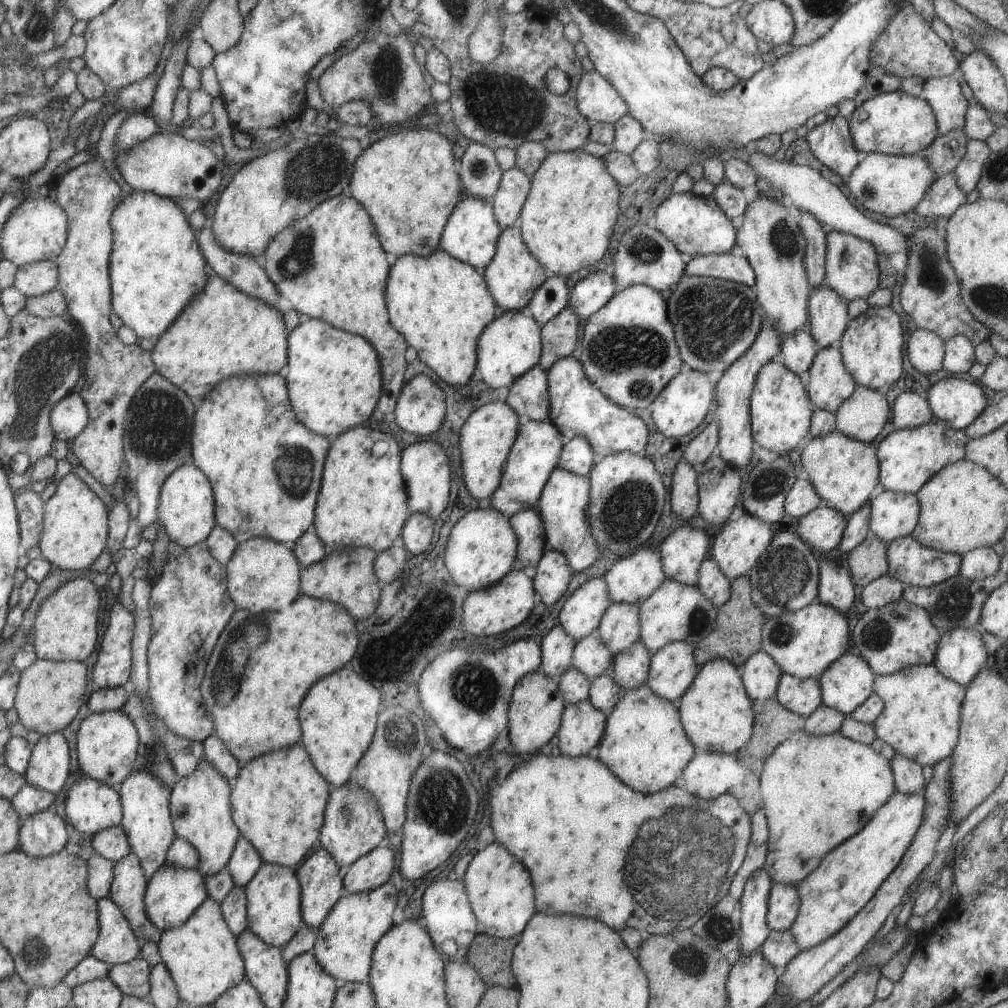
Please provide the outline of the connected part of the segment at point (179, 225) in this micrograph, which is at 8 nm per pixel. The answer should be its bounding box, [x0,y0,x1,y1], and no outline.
[108,191,205,338]

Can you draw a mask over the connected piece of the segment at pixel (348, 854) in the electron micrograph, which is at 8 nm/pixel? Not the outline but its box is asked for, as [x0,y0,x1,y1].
[318,781,387,870]

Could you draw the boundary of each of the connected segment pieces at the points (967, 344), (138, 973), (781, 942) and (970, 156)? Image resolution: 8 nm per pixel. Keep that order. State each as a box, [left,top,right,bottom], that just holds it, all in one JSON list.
[[942,335,975,374],[108,956,150,998],[759,929,799,966],[952,139,990,194]]

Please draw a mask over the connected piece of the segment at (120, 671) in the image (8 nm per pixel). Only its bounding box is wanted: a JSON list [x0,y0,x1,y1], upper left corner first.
[92,601,134,688]

